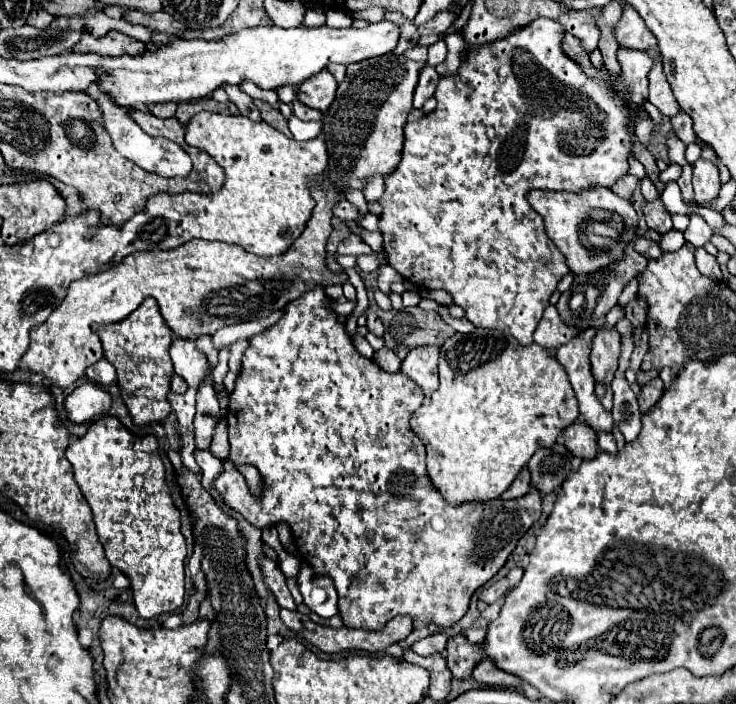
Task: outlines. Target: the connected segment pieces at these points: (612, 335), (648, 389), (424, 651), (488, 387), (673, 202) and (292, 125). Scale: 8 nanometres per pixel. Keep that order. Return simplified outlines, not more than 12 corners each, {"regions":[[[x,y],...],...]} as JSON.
{"regions":[[[599,328],[591,346],[591,372],[609,384],[617,370],[621,334]],[[661,378],[647,382],[637,396],[641,412],[651,406],[663,394]],[[431,636],[415,642],[411,650],[431,656],[445,650],[447,636]],[[539,344],[441,346],[409,426],[447,504],[499,498],[577,400]],[[669,182],[661,200],[671,214],[689,214],[677,182]],[[291,116],[289,130],[295,140],[311,140],[321,134],[322,122]]]}

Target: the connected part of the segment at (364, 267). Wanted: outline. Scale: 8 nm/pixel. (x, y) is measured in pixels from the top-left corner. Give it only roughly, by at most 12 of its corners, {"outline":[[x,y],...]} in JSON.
{"outline":[[377,253],[357,258],[357,265],[364,273],[379,268]]}

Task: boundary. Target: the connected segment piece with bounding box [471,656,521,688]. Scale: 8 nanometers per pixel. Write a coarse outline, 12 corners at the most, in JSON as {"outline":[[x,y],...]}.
{"outline":[[487,656],[471,674],[485,686],[519,688],[521,680]]}

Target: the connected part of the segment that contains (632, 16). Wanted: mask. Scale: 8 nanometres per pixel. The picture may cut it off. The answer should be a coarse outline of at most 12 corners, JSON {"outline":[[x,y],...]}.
{"outline":[[621,2],[615,40],[621,48],[645,52],[657,46],[643,18]]}

